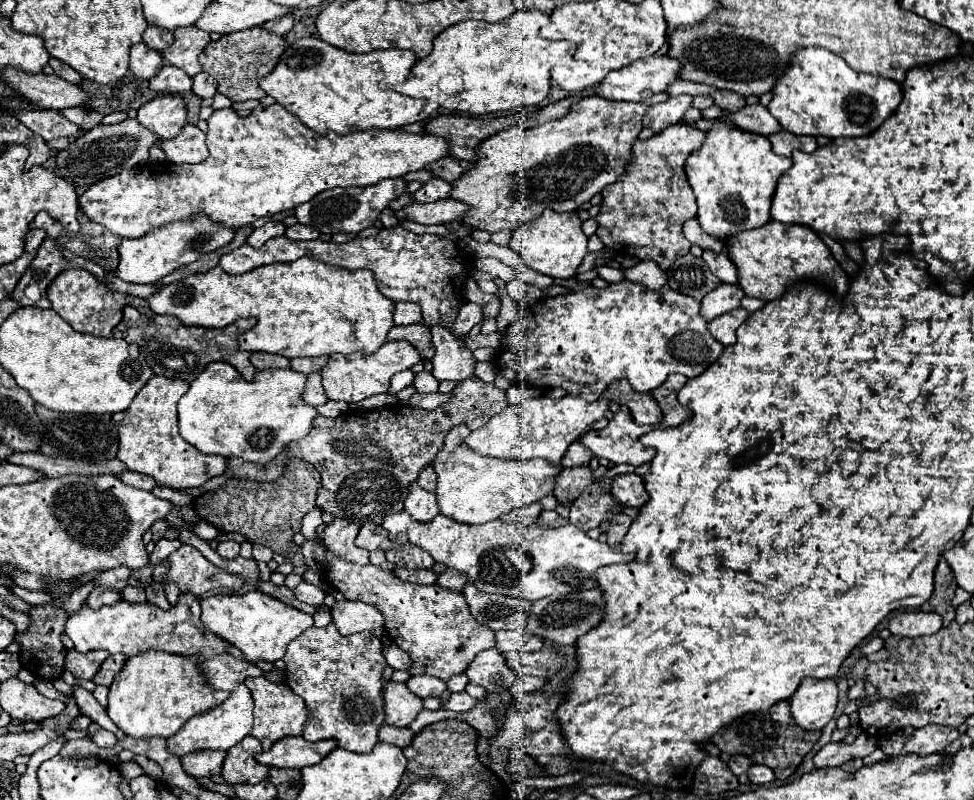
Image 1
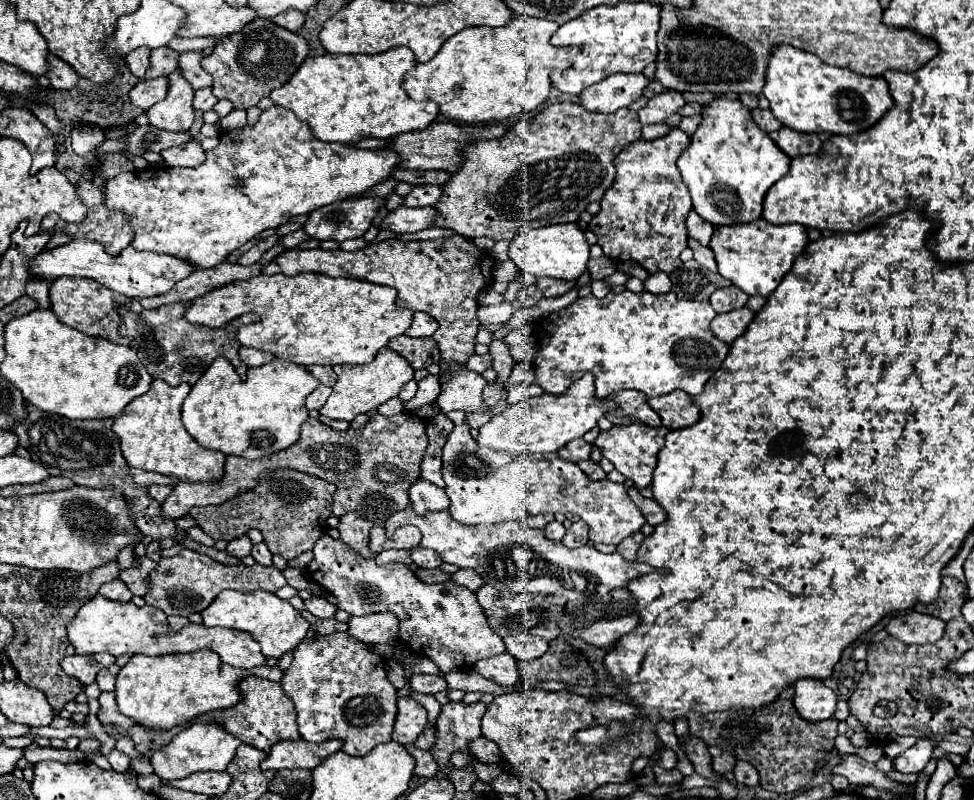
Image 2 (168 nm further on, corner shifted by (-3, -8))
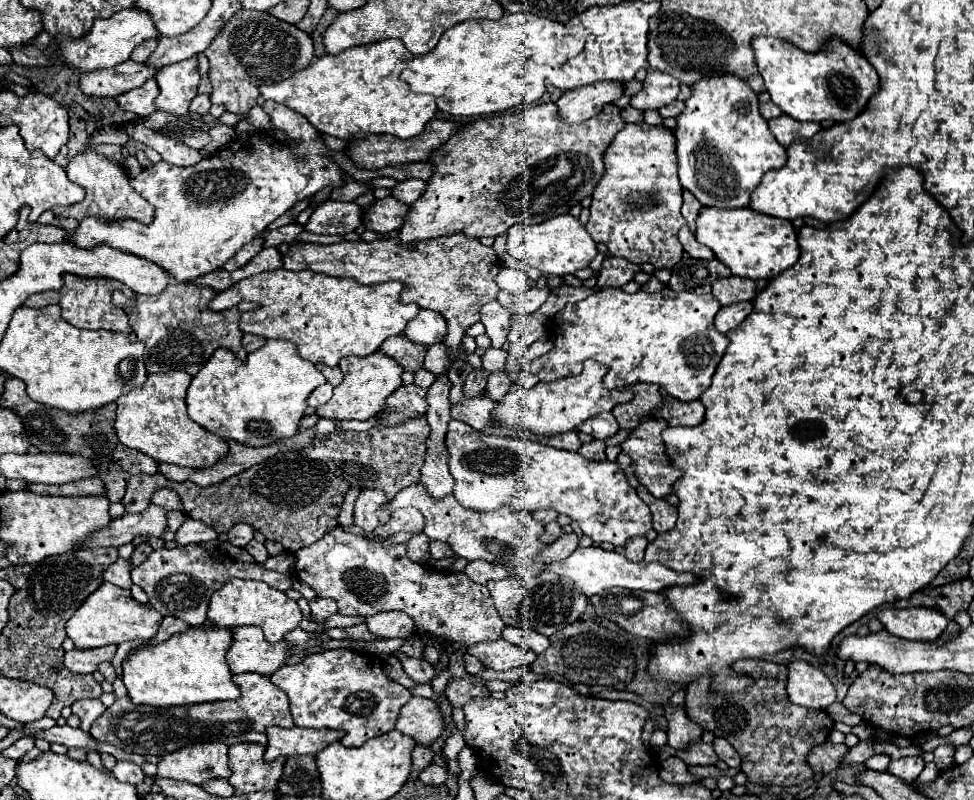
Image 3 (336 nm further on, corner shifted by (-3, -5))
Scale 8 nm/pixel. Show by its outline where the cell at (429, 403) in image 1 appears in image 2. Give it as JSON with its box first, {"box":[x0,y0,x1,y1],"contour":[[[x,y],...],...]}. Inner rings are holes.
{"box":[442,411,646,545],"contour":[[[464,411],[446,414],[452,419],[454,429],[446,439],[442,453],[442,475],[446,481],[446,493],[450,497],[450,515],[456,521],[480,525],[522,521],[528,517],[524,521],[528,527],[542,529],[554,519],[554,515],[548,517],[549,513],[576,513],[588,525],[590,541],[606,545],[618,545],[626,537],[640,531],[646,523],[646,517],[630,499],[624,485],[612,483],[610,479],[592,481],[576,463],[564,461],[558,453],[512,455],[490,447],[480,447],[470,435],[464,414]]]}

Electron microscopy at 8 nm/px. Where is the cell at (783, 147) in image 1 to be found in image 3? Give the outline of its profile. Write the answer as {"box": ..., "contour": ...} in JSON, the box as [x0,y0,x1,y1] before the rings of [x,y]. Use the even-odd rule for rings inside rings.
{"box":[768,114,816,148],"contour":[[[786,114],[776,118],[776,120],[768,120],[768,126],[770,126],[774,138],[784,148],[788,148],[798,138],[812,138],[816,134],[816,124],[814,122],[798,122],[798,120],[792,120]]]}

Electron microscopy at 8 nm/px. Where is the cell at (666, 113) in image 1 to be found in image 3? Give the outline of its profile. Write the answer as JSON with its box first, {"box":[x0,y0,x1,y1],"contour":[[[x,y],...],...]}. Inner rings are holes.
{"box":[630,70,680,110],"contour":[[[648,70],[644,88],[640,94],[632,96],[630,106],[638,110],[660,110],[676,100],[680,92],[680,82],[674,76],[664,76],[662,72]]]}

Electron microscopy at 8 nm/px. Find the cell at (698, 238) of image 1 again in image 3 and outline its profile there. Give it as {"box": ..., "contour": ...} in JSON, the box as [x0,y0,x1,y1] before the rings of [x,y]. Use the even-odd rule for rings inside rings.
{"box":[682,190,702,232],"contour":[[[684,190],[684,206],[682,206],[682,214],[688,220],[688,228],[692,228],[692,232],[696,232],[696,218],[702,210],[702,204]]]}

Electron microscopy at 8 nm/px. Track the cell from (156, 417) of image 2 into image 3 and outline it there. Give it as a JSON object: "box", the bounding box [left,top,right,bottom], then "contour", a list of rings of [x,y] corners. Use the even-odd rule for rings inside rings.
{"box":[116,370,228,468],"contour":[[[172,370],[166,374],[150,374],[148,380],[136,388],[134,392],[120,396],[116,400],[116,436],[118,440],[128,446],[136,448],[156,462],[168,462],[176,466],[188,468],[210,468],[220,458],[228,454],[226,440],[208,434],[196,422],[192,422],[186,414],[186,390],[192,376],[184,370]]]}

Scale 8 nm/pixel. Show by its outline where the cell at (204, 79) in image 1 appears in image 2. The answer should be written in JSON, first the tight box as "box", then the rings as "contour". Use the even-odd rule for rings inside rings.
{"box":[194,89,218,111],"contour":[[[198,89],[194,95],[194,109],[200,111],[210,111],[214,105],[218,103],[218,99],[212,95],[212,89]]]}

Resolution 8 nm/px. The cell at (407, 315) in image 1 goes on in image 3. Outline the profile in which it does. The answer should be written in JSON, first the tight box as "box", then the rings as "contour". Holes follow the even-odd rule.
{"box":[404,310,446,346],"contour":[[[420,310],[414,320],[408,322],[404,334],[418,344],[432,346],[444,340],[446,334],[446,320],[434,310]]]}

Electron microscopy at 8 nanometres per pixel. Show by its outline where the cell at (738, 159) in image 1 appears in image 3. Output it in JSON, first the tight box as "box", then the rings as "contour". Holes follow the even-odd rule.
{"box":[676,76,786,208],"contour":[[[710,76],[692,86],[692,96],[686,100],[686,110],[678,116],[676,154],[678,154],[678,176],[682,188],[692,192],[702,206],[710,208],[744,208],[750,206],[750,194],[758,188],[764,174],[778,170],[786,164],[786,148],[772,136],[766,120],[758,112],[756,92],[746,80],[736,76]]]}

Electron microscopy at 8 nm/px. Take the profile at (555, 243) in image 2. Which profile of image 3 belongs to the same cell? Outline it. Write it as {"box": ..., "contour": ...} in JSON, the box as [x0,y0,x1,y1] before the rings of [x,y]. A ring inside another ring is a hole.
{"box":[506,214,598,276],"contour":[[[564,214],[536,226],[510,226],[506,252],[516,260],[524,262],[526,266],[538,268],[542,274],[566,276],[574,274],[580,268],[586,268],[598,254],[598,248],[586,228],[578,222],[578,218]]]}

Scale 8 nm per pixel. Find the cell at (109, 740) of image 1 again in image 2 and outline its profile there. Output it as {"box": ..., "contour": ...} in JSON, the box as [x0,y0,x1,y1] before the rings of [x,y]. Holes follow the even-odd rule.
{"box":[108,749,132,773],"contour":[[[114,749],[114,751],[108,755],[108,761],[110,761],[112,769],[118,771],[118,773],[126,773],[126,771],[132,769],[132,767],[130,767],[130,757],[124,755],[124,753],[118,751],[118,749]]]}

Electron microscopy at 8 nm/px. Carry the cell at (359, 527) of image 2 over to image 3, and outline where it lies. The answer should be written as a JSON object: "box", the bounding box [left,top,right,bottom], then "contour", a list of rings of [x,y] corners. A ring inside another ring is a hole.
{"box":[354,490,388,540],"contour":[[[362,490],[354,504],[354,524],[364,530],[366,540],[374,540],[374,530],[388,522],[386,496],[380,490]]]}

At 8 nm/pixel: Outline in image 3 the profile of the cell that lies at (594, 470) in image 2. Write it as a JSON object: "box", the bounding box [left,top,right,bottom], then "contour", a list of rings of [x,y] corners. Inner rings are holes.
{"box":[578,440,606,462],"contour":[[[592,440],[590,444],[582,444],[582,448],[578,450],[580,456],[588,458],[588,460],[596,460],[596,462],[604,462],[606,460],[606,454],[604,454],[606,446],[602,440]]]}

